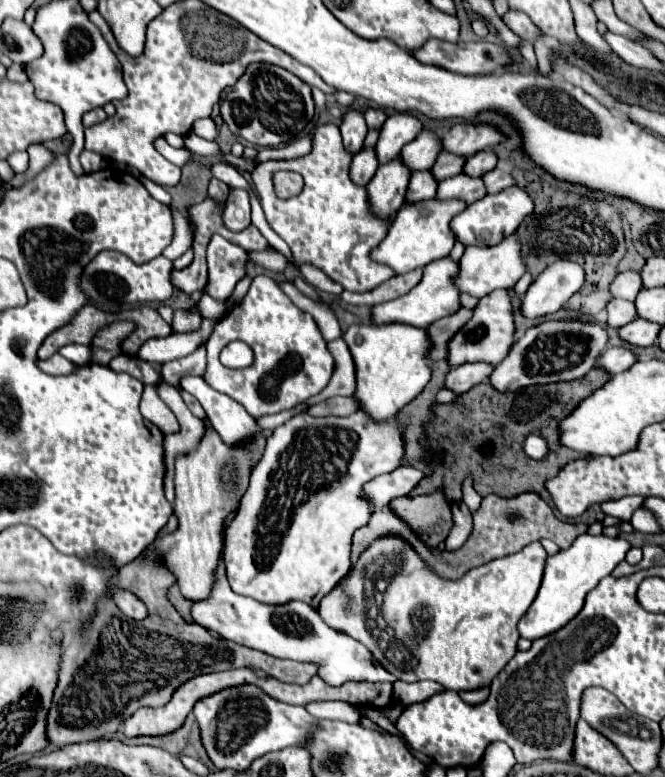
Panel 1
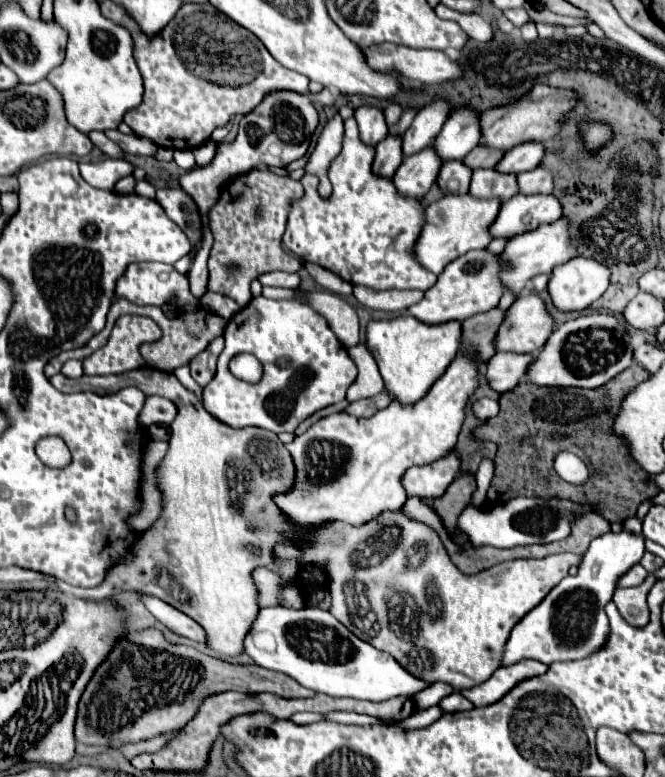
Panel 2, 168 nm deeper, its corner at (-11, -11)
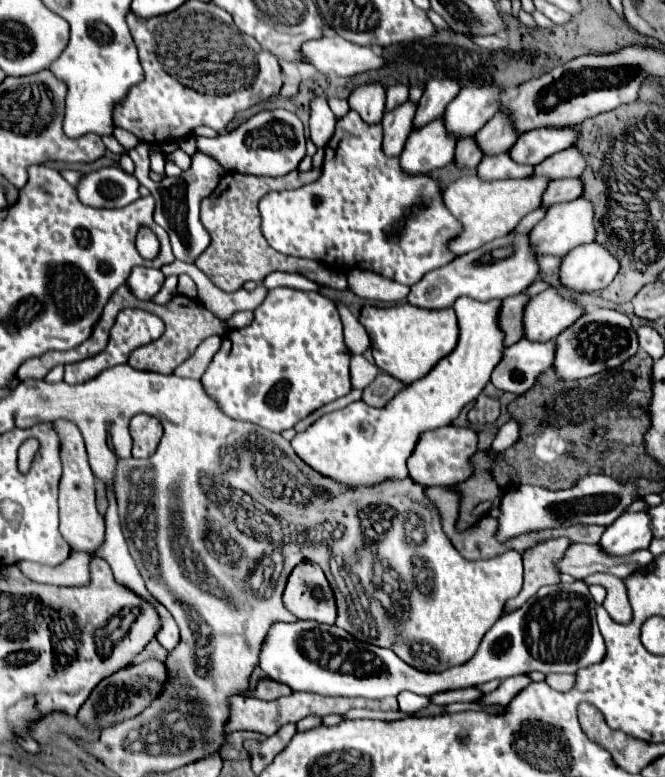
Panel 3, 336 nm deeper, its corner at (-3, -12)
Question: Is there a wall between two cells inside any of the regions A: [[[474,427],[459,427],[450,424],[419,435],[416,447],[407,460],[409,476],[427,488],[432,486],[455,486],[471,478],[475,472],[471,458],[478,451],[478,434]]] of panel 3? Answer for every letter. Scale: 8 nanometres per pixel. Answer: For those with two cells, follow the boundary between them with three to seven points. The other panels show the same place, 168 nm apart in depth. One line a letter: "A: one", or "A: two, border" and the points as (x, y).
A: one

